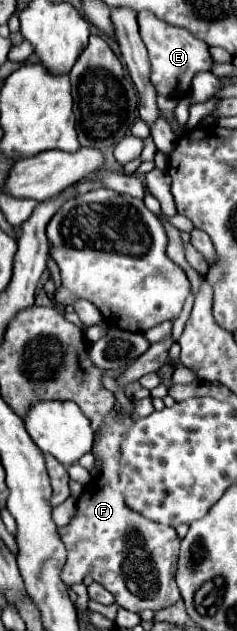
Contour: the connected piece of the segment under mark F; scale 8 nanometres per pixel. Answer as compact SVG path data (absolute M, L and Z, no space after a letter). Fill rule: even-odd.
M118 406L104 416L100 428L96 430L92 448L92 454L100 460L102 470L90 482L90 486L84 488L82 496L78 498L76 516L68 526L58 528L58 536L62 536L68 550L62 570L64 584L80 584L84 576L92 576L94 582L112 592L118 606L140 614L142 610L158 612L182 600L174 580L180 538L176 528L138 516L138 512L132 512L126 500L122 500L118 486L118 464L120 446L130 430L130 424L134 424L134 420Z

